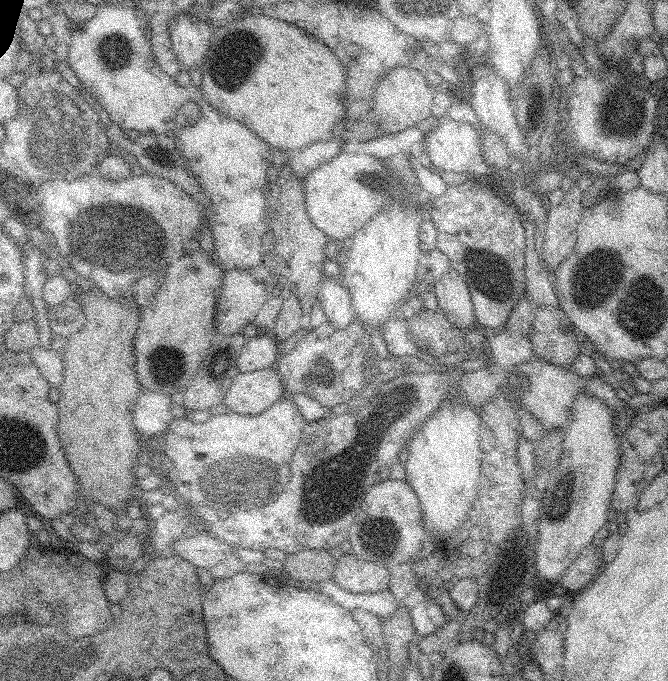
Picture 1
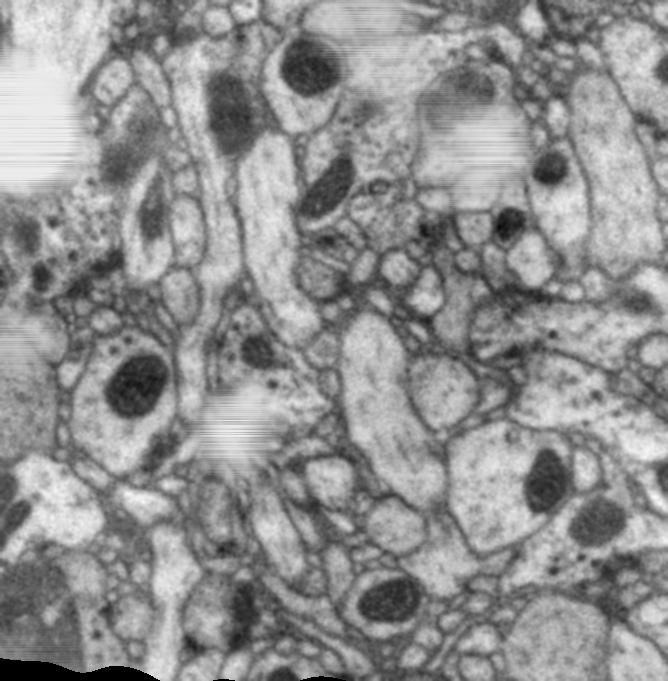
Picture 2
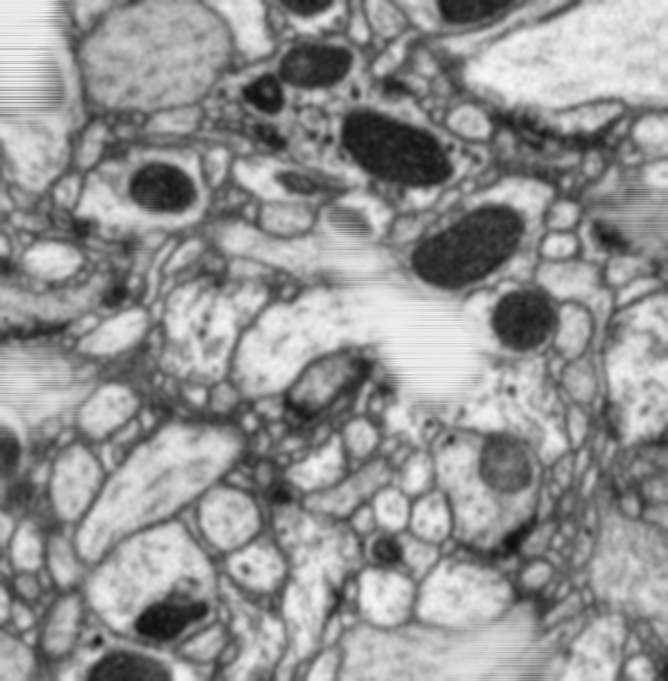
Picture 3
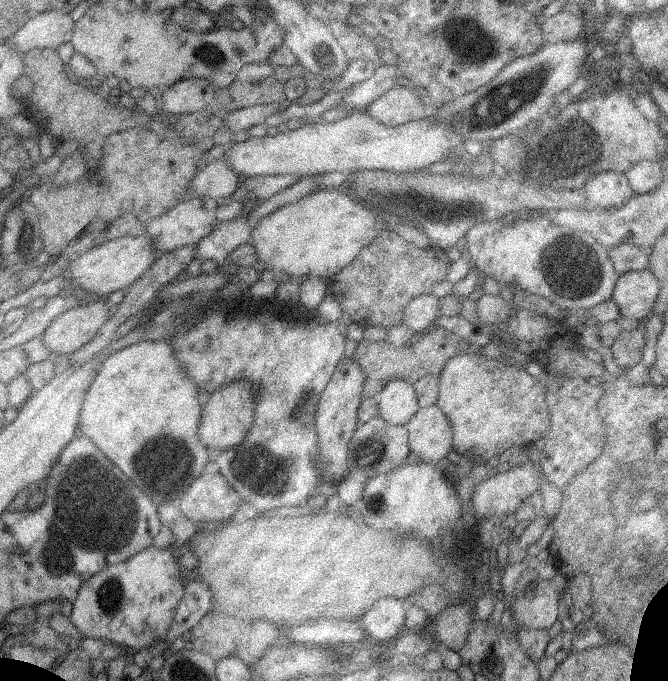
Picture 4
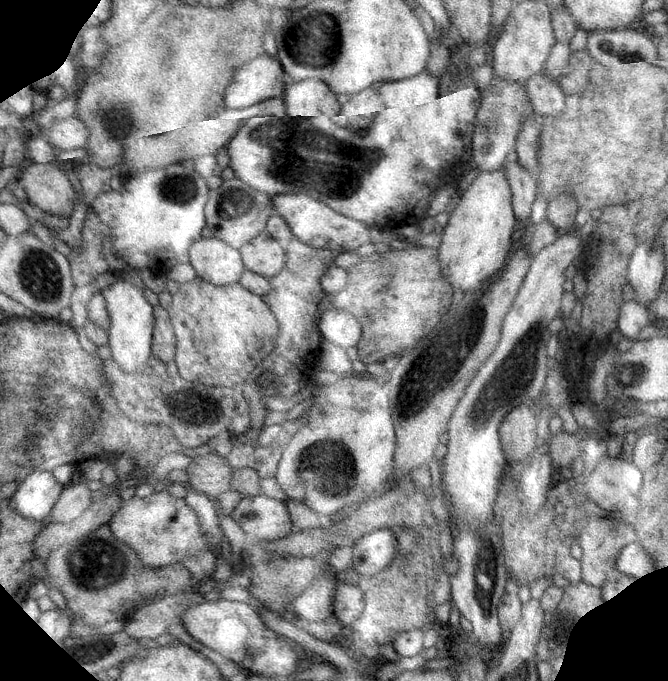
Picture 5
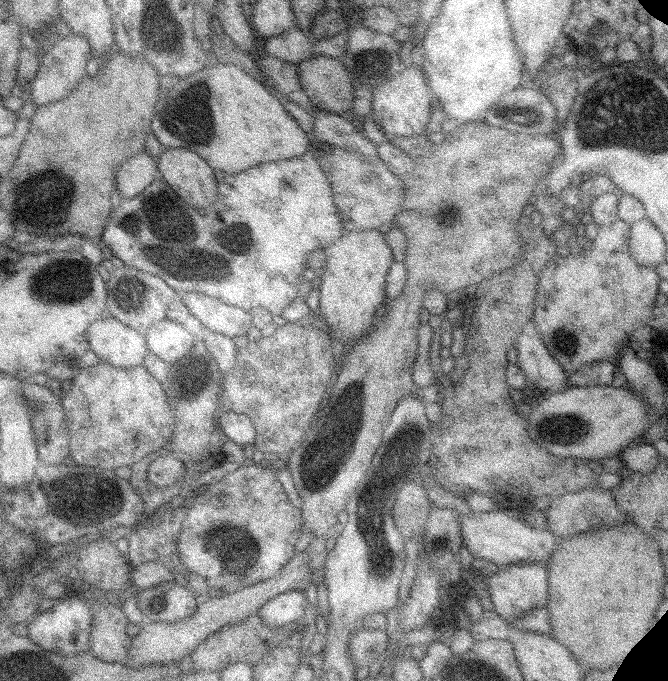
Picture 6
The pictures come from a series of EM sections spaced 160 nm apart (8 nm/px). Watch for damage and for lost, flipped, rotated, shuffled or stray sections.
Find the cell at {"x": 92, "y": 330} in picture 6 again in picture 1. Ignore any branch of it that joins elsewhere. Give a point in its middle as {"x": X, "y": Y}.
{"x": 253, "y": 392}

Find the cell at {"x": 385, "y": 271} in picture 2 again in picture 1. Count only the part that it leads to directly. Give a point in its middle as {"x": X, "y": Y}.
{"x": 336, "y": 301}

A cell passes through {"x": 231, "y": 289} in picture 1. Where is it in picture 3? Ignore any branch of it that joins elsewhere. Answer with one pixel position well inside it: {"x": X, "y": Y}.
{"x": 383, "y": 598}

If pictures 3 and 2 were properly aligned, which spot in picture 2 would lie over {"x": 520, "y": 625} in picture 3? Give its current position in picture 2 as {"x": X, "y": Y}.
{"x": 596, "y": 115}

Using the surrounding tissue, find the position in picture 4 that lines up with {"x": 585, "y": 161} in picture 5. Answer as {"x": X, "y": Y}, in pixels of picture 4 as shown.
{"x": 181, "y": 181}

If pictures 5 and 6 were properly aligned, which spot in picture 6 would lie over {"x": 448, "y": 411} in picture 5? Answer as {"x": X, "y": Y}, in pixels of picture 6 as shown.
{"x": 348, "y": 488}

